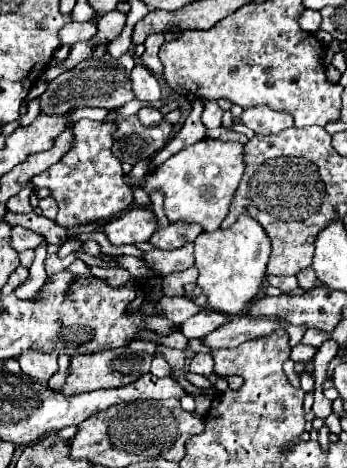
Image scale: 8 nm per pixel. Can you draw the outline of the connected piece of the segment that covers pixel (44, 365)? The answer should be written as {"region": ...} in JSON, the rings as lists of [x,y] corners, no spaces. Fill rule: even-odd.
{"region":[[[24,352],[18,356],[22,374],[40,380],[40,382],[48,382],[50,376],[56,372],[56,352]]]}

